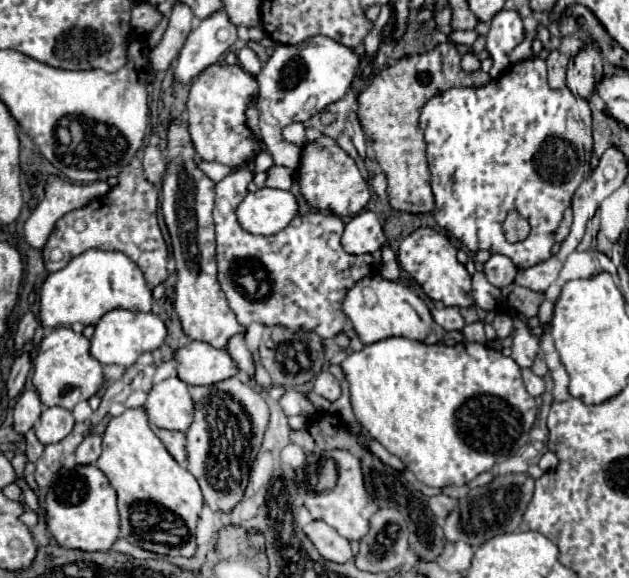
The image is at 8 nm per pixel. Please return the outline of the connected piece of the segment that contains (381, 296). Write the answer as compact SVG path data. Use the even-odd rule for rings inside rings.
M378 272L364 276L346 292L342 310L346 318L352 322L356 336L364 344L374 344L392 336L404 336L404 338L424 342L424 344L438 344L444 336L444 330L436 326L436 322L432 320L426 302L418 298L418 294L412 288L400 282L386 280Z

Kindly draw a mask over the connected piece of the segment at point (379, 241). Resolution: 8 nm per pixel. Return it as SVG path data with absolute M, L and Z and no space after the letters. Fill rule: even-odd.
M364 210L356 214L344 230L342 246L348 254L372 254L382 248L386 242L386 236L382 232L382 226L374 212Z

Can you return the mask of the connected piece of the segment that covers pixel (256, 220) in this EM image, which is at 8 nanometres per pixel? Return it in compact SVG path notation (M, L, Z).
M260 188L250 192L236 208L238 224L250 234L270 236L280 232L298 216L298 204L292 192Z

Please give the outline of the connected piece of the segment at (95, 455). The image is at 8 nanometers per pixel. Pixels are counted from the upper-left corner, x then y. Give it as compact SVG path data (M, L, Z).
M90 434L78 448L76 448L76 464L78 466L88 466L88 464L94 464L98 458L100 458L100 444L102 444L102 438L96 436L96 434Z

